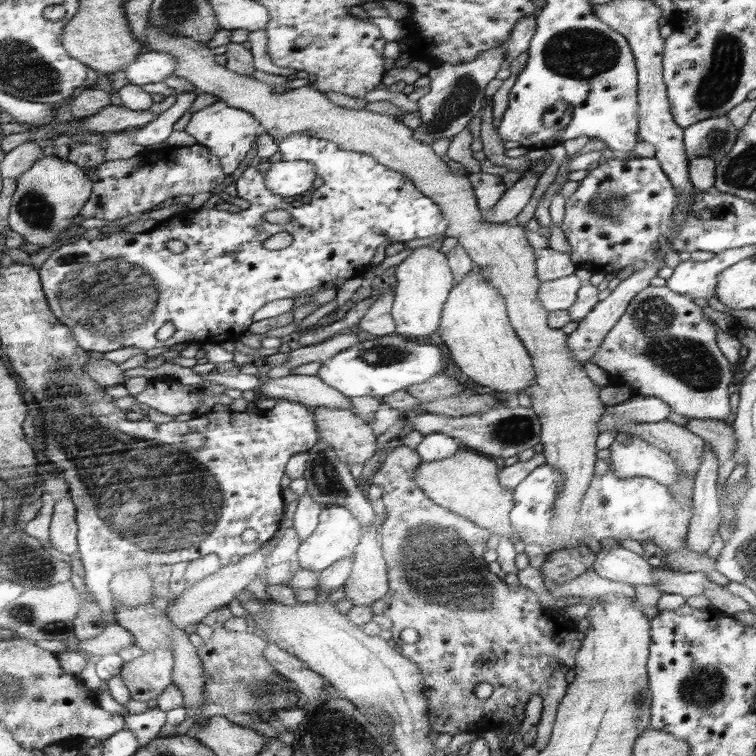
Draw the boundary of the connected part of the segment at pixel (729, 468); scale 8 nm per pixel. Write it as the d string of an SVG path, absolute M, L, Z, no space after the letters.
M690 419L684 428L690 430L696 436L700 436L705 443L711 446L714 450L716 456L718 457L719 467L718 467L718 486L716 491L719 494L719 505L720 511L724 511L729 508L729 502L727 502L727 494L725 494L723 484L726 482L728 476L737 467L737 460L735 459L735 451L737 450L736 436L734 436L734 428L732 423L723 420L706 420L706 419Z

